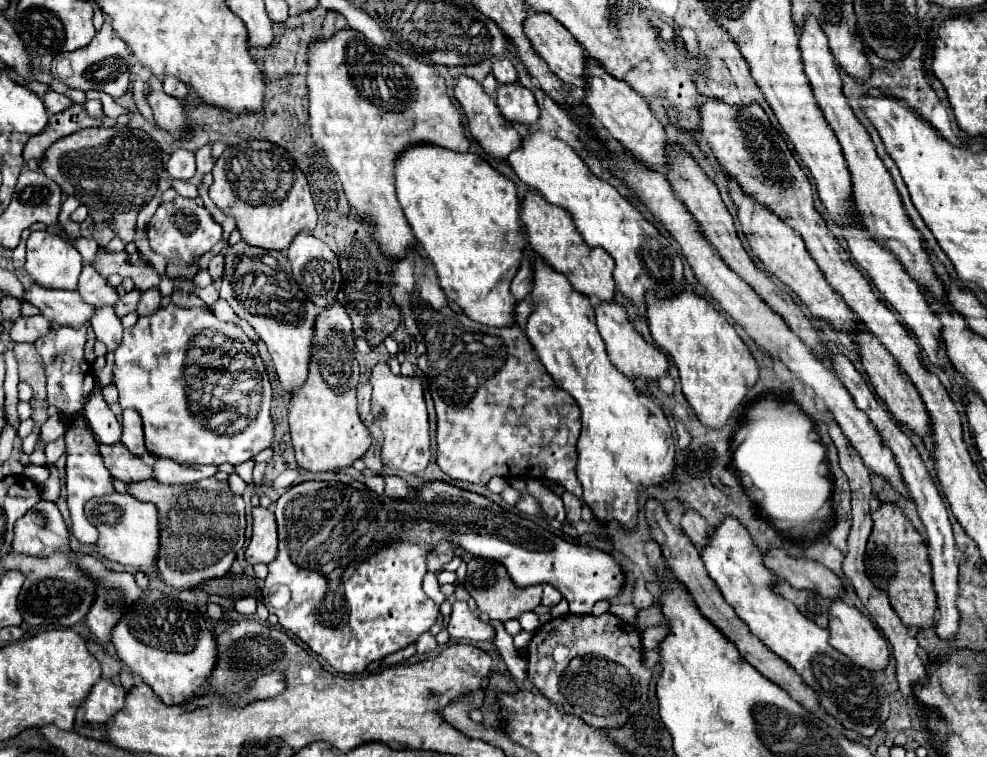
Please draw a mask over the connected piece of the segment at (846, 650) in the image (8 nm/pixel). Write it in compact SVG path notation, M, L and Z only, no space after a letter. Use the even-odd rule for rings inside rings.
M833 599L829 605L829 645L847 655L855 665L869 671L881 671L889 663L889 649L875 625L855 607L847 605L843 599Z

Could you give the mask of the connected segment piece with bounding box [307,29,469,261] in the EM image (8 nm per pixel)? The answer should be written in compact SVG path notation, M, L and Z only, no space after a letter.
M343 29L337 31L329 41L319 39L311 43L307 85L309 127L315 143L323 149L325 159L337 171L349 205L365 223L371 225L371 231L383 253L389 255L391 261L401 261L407 251L417 247L417 239L413 237L413 231L409 229L409 223L397 201L393 177L395 159L407 147L413 147L417 143L441 145L459 153L469 151L469 139L463 131L461 115L447 95L443 77L433 65L425 65L403 51L377 47L365 35L351 29Z

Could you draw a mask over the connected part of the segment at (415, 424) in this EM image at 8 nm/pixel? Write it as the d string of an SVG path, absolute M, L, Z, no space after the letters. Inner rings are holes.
M383 361L373 367L371 373L371 411L375 411L375 421L385 433L385 443L381 449L381 461L391 471L403 471L417 475L425 471L431 451L429 451L429 421L427 421L427 409L423 399L423 387L421 379L417 375L393 375L389 371L389 365Z

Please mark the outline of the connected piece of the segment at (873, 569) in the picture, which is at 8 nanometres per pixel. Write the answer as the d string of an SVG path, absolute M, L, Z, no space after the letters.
M881 503L871 511L873 531L867 541L865 551L865 569L869 579L887 591L891 607L901 617L907 627L929 627L935 623L937 595L931 581L929 553L923 543L923 537L915 531L911 521L897 509L895 503Z

